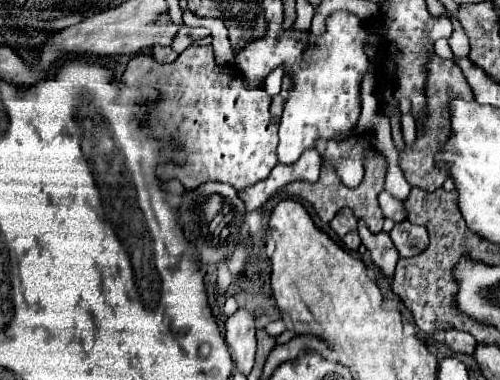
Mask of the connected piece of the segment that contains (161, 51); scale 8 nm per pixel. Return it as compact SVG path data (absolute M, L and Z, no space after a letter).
M153 46L151 50L151 56L157 60L157 62L173 62L175 60L175 52L167 46L167 48L161 48L161 46Z

